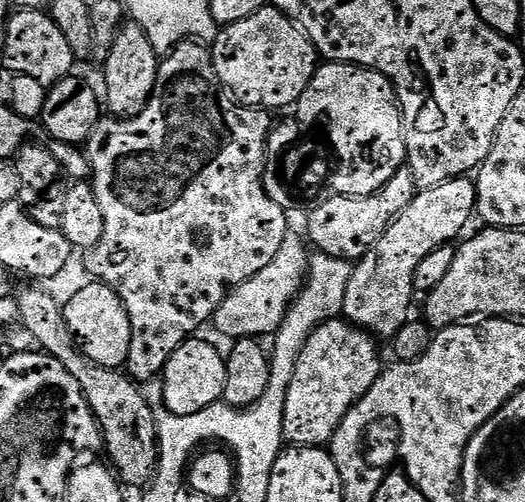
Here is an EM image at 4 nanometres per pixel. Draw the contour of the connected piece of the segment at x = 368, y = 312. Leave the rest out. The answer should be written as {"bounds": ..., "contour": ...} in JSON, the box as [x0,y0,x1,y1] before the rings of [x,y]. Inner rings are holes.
{"bounds":[343,177,477,337],"contour":[[[469,177],[452,179],[443,185],[418,190],[411,205],[407,205],[407,209],[403,209],[403,213],[399,213],[399,217],[395,217],[395,221],[391,221],[391,225],[382,233],[379,241],[375,241],[375,245],[371,245],[368,253],[362,259],[356,260],[351,273],[351,281],[347,281],[347,293],[343,297],[344,318],[348,319],[353,326],[360,327],[362,331],[374,337],[382,337],[381,335],[392,337],[395,333],[399,333],[399,329],[403,329],[403,325],[411,318],[409,306],[412,305],[413,298],[415,298],[413,290],[415,269],[419,269],[423,257],[435,253],[435,249],[450,246],[454,242],[453,238],[472,219],[475,219],[476,209],[477,184]]]}

